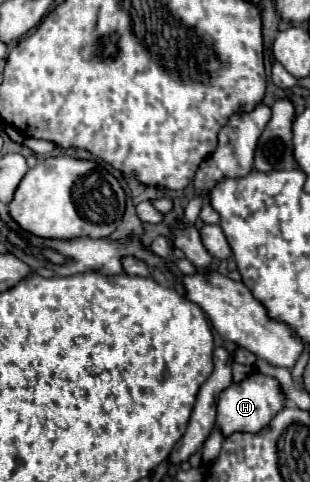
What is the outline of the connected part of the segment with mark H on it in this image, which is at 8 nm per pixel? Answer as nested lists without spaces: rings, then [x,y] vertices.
[[[252,373],[244,381],[232,383],[220,393],[220,399],[216,403],[216,425],[222,429],[224,435],[230,435],[234,431],[256,433],[270,423],[270,419],[284,407],[284,403],[286,403],[286,397],[280,391],[280,385],[274,377]]]

